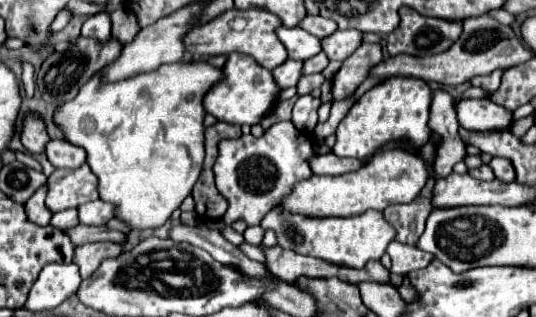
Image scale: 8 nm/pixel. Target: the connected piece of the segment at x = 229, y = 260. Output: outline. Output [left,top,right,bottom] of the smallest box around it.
[171,225,267,275]

